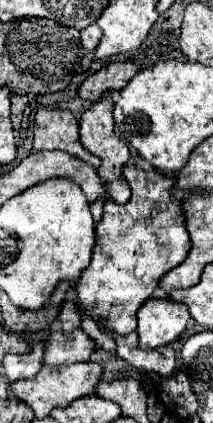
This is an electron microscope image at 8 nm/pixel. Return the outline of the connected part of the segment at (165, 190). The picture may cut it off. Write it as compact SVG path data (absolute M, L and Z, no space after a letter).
M127 165L123 175L133 191L131 201L125 205L105 201L103 219L95 229L97 241L91 251L91 263L75 285L79 313L89 315L95 323L103 323L117 335L137 331L137 309L153 295L159 279L185 261L191 247L185 213L175 197L171 177L133 165Z

